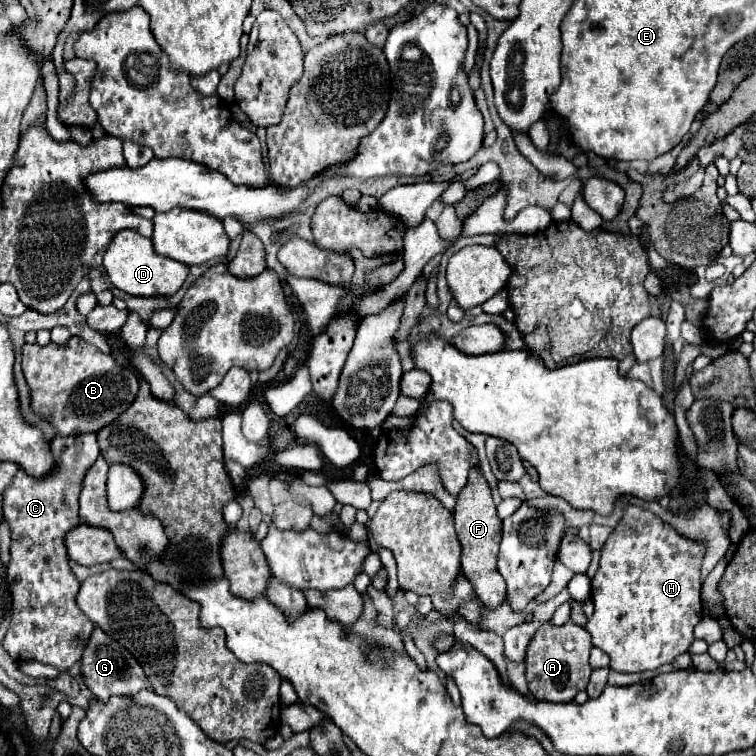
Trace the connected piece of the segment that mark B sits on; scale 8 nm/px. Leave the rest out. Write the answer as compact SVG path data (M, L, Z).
M72 337L66 345L50 343L46 347L40 347L38 343L34 345L26 343L22 349L22 371L32 391L32 409L42 417L50 419L52 425L62 435L70 435L74 431L82 433L100 431L104 425L110 425L120 413L124 413L138 393L138 377L134 371L118 365L112 355L100 353L94 345L86 343L80 337Z

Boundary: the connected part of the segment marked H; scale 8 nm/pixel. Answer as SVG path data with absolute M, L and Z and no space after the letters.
M628 505L624 519L608 537L600 569L592 579L594 615L588 617L586 631L592 635L592 645L600 647L610 657L614 671L648 671L672 663L678 655L686 653L694 641L694 625L702 619L700 599L700 563L706 547L678 535L670 525L662 523L654 513Z

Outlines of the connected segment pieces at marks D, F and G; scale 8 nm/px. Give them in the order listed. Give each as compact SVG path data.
M122 229L112 237L104 255L104 269L116 289L134 297L172 297L188 277L186 265L154 253L152 241L134 233L134 229Z
M478 467L470 469L468 483L462 487L456 509L454 509L454 525L456 535L462 545L462 571L472 583L476 597L488 607L498 609L504 603L506 595L506 583L502 581L502 575L496 569L496 557L498 557L498 545L502 537L502 521L496 515L496 505L490 495L490 487Z
M96 627L88 639L88 645L84 649L82 661L80 661L80 671L86 687L98 697L100 701L108 701L110 695L134 695L140 689L152 689L148 677L144 675L142 665L114 639L110 639L100 627Z

